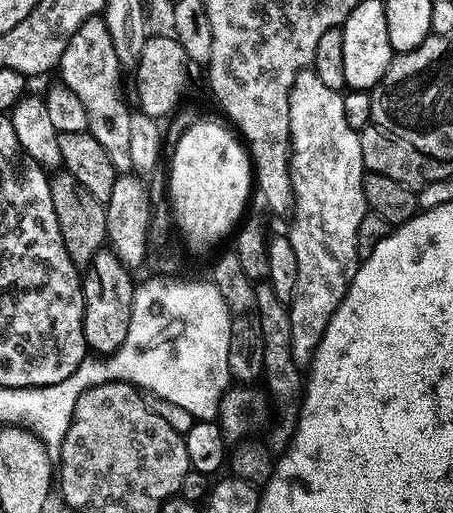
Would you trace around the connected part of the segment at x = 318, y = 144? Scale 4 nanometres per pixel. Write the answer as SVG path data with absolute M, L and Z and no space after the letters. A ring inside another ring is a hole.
M314 68L302 69L291 88L289 95L289 131L291 132L291 191L293 194L293 212L289 238L297 253L297 283L295 294L289 304L291 315L291 342L293 359L300 367L311 364L315 348L325 335L329 319L337 311L341 299L351 286L353 275L361 264L357 251L357 227L361 219L369 212L363 178L365 168L362 161L360 134L349 127L345 120L343 93L338 89L325 87L315 74Z

